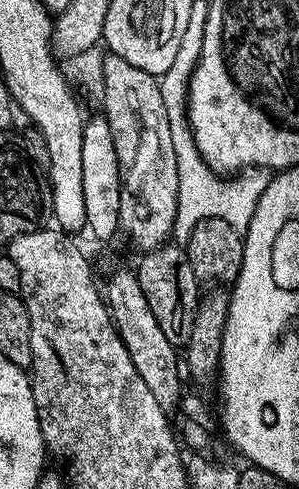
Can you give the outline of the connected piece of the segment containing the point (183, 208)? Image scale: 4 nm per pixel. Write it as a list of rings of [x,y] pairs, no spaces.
[[[180,54],[174,57],[174,64],[159,80],[162,101],[166,106],[173,140],[176,163],[178,163],[178,197],[173,240],[180,245],[187,244],[193,238],[198,223],[210,217],[224,219],[231,230],[244,232],[253,219],[254,209],[261,199],[262,193],[268,188],[272,173],[269,168],[245,170],[235,176],[232,181],[224,182],[217,179],[215,170],[208,165],[200,154],[196,144],[195,132],[188,122],[188,85],[196,63],[188,63],[188,67],[180,67]]]

